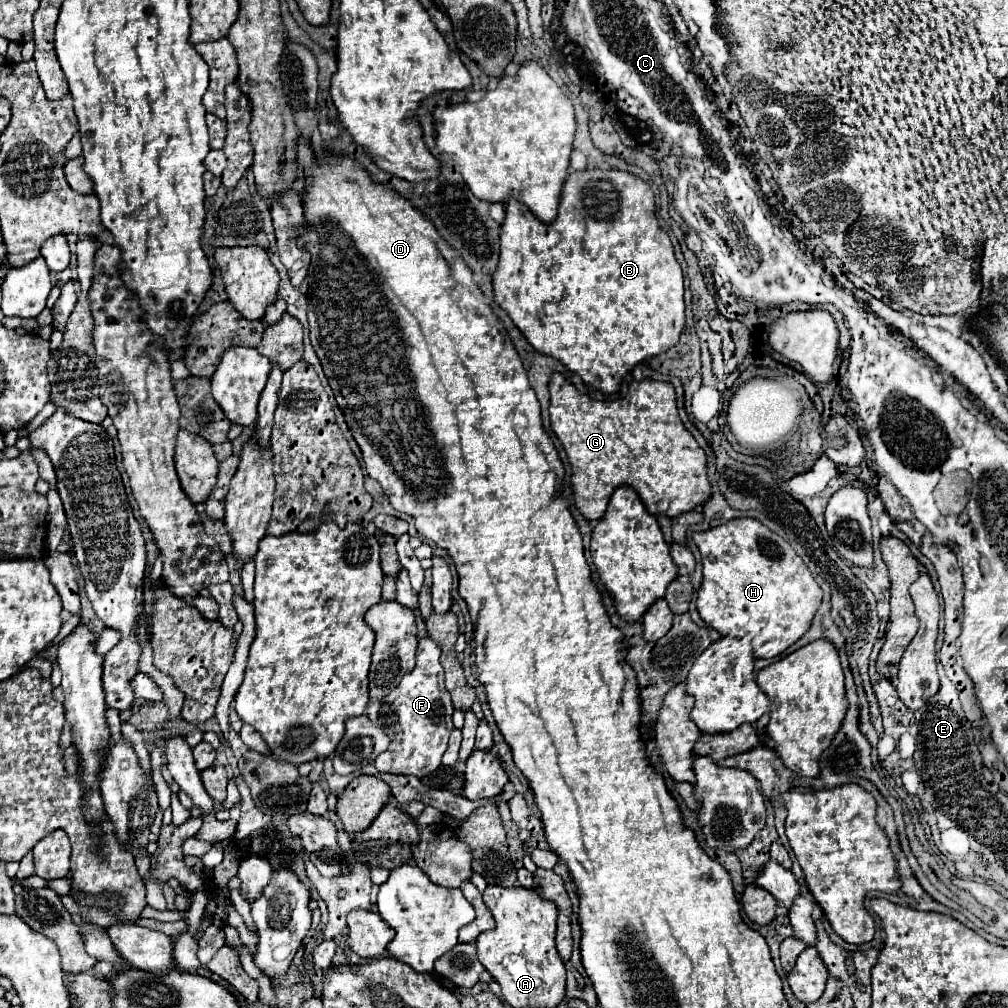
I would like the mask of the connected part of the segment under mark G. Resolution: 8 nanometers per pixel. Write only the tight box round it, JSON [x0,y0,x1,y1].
[548,372,710,520]

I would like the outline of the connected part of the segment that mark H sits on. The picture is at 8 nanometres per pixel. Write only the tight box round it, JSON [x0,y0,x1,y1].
[692,518,822,659]

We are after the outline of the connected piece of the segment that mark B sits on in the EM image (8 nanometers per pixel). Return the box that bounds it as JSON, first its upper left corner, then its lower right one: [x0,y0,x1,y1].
[492,168,684,394]

